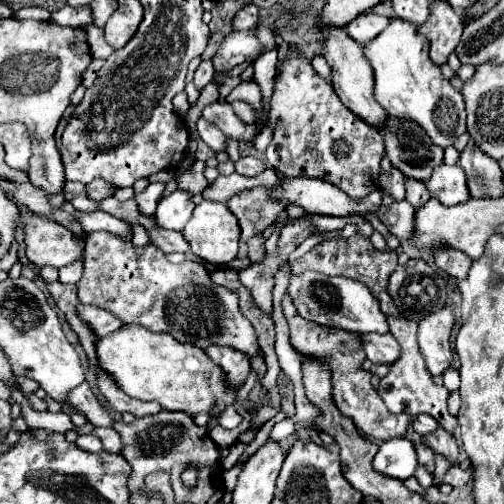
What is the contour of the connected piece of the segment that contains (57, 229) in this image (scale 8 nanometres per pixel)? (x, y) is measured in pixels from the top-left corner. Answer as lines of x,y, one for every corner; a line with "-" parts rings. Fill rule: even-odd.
30,217
24,221
26,229
26,257
38,267
66,267
74,261
84,261
84,241
66,227

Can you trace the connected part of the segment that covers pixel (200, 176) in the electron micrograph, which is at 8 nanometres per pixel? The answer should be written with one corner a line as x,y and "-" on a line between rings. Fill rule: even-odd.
195,161
191,168
178,179
178,189
190,191
192,195
201,194
210,186
210,183
204,176
205,166
203,161

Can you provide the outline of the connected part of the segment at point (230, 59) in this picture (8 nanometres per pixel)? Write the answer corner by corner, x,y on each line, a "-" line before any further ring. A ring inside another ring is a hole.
236,31
230,37
226,37
220,51
212,57
214,69
218,73
228,73
234,65
244,63
244,59
258,57
260,49
262,49
262,43
256,39
256,31
252,31
252,33

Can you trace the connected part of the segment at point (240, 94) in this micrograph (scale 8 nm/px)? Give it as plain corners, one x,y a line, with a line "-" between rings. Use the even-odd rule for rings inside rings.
242,81
242,83
240,83
236,89
232,89
232,93
226,97
226,101
236,101
236,99
246,101
246,103
254,109
256,121
262,123
262,119
266,117
266,109
264,109
264,105
262,105
262,91
260,91
260,87
258,87
254,81
250,81
250,83

